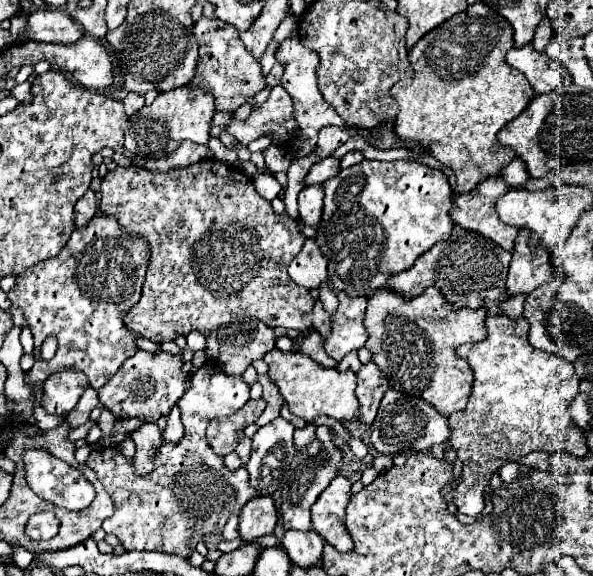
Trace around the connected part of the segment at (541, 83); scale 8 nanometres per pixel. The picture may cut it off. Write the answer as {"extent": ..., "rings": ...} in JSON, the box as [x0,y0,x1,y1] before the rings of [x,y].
{"extent":[506,43,572,93],"rings":[[[532,43],[524,45],[522,49],[510,49],[506,53],[506,63],[524,73],[536,93],[548,93],[558,85],[572,83],[566,69],[546,53],[538,53]]]}

